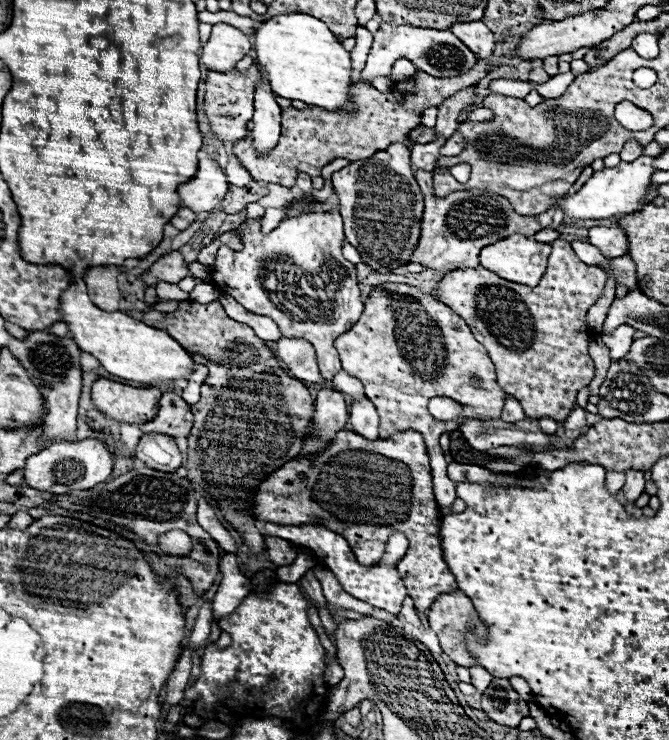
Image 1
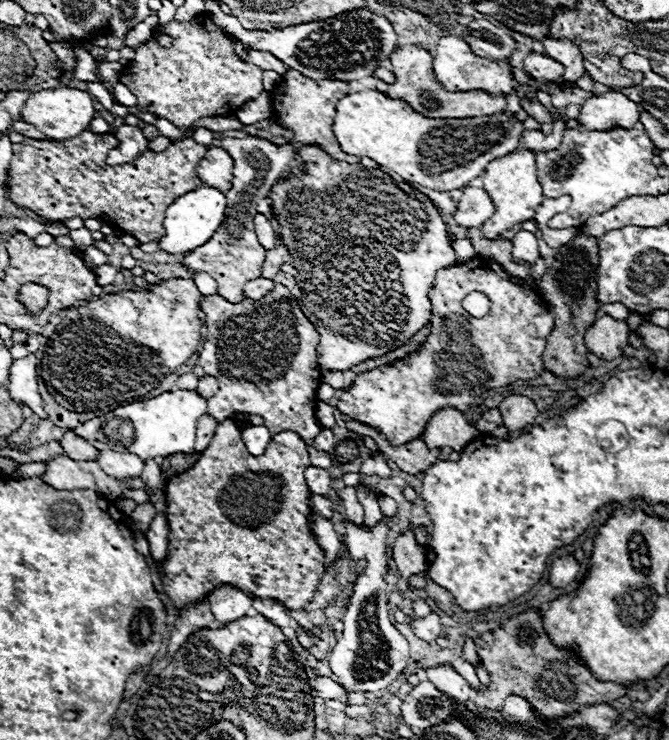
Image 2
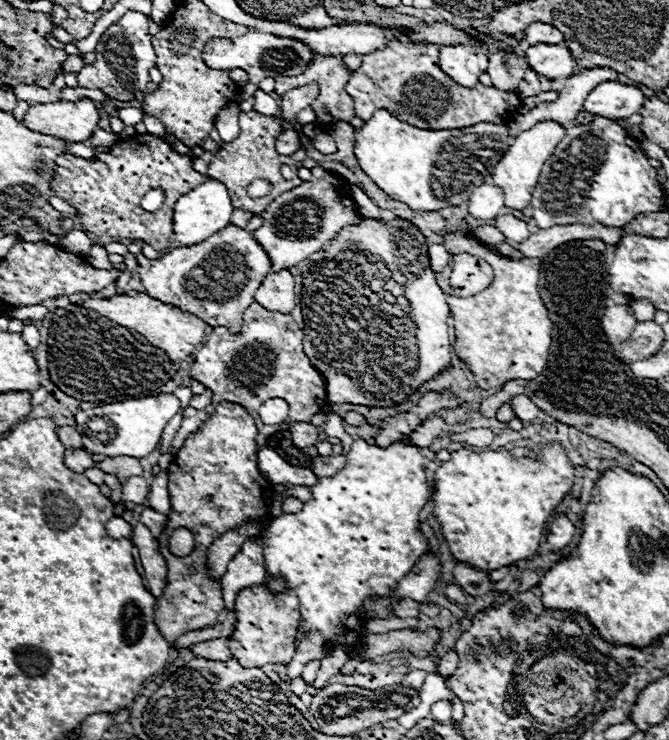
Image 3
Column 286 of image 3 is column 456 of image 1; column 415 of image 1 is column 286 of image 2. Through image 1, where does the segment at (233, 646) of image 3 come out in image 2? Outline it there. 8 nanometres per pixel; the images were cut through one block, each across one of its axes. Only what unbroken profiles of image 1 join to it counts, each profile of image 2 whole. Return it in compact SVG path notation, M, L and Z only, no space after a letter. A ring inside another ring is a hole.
M232 418L218 424L210 446L202 452L198 462L192 468L188 468L186 472L182 472L180 476L172 476L166 484L166 518L168 518L168 528L170 528L170 544L168 544L168 554L166 554L166 560L164 560L164 568L160 570L160 576L162 576L162 582L164 582L164 592L176 604L176 608L182 608L184 604L190 604L190 602L196 602L196 600L208 596L220 584L232 584L232 586L236 586L236 588L240 588L240 590L244 590L252 596L282 600L290 610L306 608L312 602L316 586L322 580L324 550L320 548L320 544L316 542L316 536L310 530L310 516L312 516L310 496L312 496L312 492L310 492L310 488L306 486L306 480L304 480L304 470L308 466L310 466L310 462L308 462L306 442L294 432L282 432L282 434L274 436L268 450L262 456L252 456L252 454L246 452L242 438L240 438L240 430L238 430L238 426Z

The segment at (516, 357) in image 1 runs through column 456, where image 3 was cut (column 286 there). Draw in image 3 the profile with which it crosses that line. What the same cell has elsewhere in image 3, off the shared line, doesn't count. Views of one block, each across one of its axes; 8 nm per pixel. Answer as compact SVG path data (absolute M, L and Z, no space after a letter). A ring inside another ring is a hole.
M290 270L270 272L266 280L262 280L260 288L254 292L254 300L272 312L292 314L296 306L296 292L294 292L294 276Z

